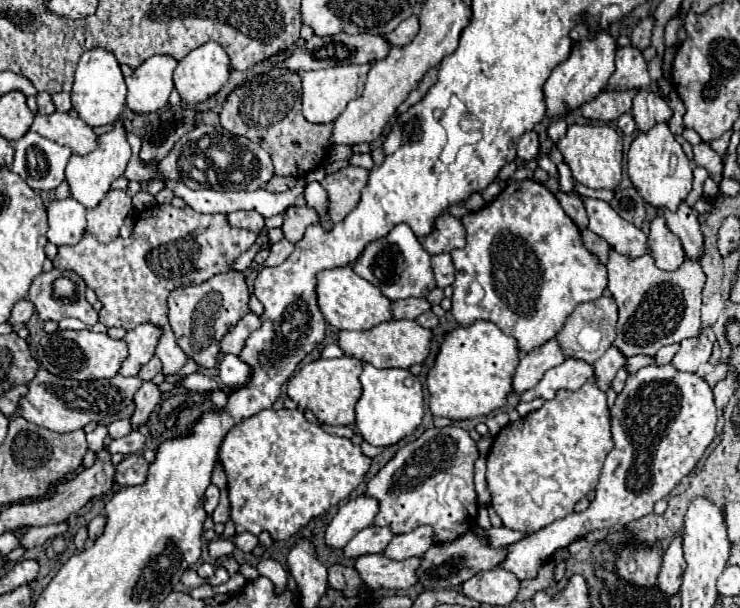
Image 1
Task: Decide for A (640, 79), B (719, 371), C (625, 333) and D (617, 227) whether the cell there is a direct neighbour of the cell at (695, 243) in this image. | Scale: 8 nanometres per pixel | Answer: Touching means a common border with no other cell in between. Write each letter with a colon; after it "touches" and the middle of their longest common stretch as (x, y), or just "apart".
A: apart
B: apart
C: touches (691, 259)
D: apart

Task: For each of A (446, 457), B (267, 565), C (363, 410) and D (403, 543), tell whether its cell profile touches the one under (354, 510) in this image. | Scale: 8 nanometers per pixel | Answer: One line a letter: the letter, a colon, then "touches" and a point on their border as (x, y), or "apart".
A: touches (377, 504)
B: apart
C: apart
D: apart

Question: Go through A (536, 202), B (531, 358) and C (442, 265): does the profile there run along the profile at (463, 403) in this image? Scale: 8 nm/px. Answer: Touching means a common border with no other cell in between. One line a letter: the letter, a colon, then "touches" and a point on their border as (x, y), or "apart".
A: touches (495, 326)
B: touches (513, 372)
C: apart

